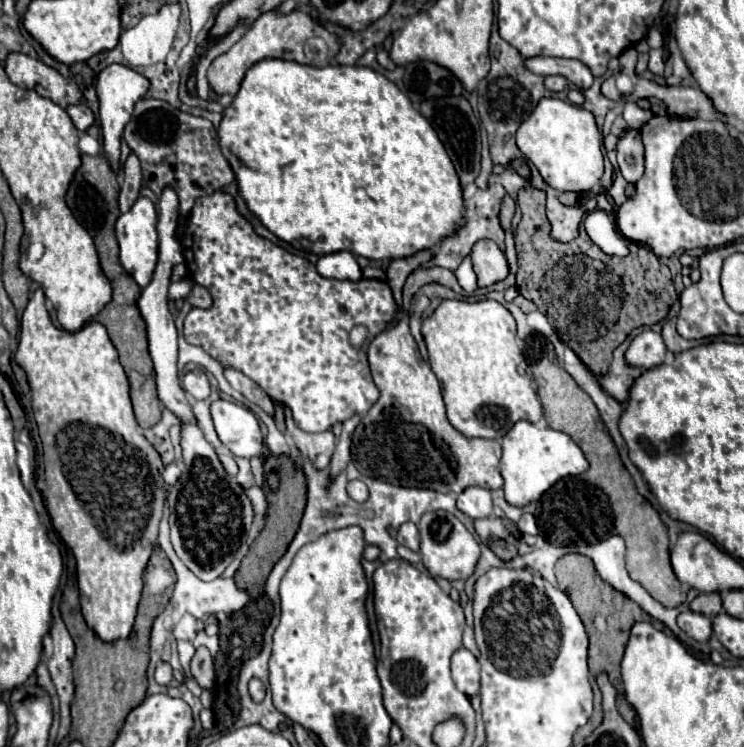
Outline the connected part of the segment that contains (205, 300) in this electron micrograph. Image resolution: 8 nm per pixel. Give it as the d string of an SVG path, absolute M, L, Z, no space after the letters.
M197 283L193 285L193 291L191 295L187 297L187 301L193 305L193 307L201 307L201 309L209 309L211 307L211 295L205 287L199 287Z

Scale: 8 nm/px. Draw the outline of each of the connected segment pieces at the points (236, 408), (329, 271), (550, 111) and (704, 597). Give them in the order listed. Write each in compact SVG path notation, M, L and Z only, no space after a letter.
M217 399L211 405L211 417L215 421L215 431L221 443L233 455L245 459L267 455L259 421L245 405Z
M349 251L321 255L317 261L317 271L327 279L349 279L349 281L361 279L361 269Z
M543 97L531 117L517 129L515 139L519 151L537 167L545 183L557 191L591 191L603 175L601 137L593 115L583 107Z
M701 593L695 601L691 601L691 611L707 615L707 617L715 617L721 613L721 597L719 593Z

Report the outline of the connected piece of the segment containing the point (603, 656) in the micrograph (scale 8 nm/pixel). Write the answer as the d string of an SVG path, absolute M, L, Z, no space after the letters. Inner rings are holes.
M577 553L561 557L561 559L557 561L557 565L555 565L555 577L557 577L559 587L567 593L567 597L571 599L571 603L575 603L575 609L579 611L579 617L583 619L583 625L587 627L587 631L589 631L589 635L591 635L591 645L589 645L589 669L591 669L593 675L597 675L597 673L607 673L607 675L609 675L609 679L611 679L611 683L613 683L613 687L617 689L617 695L619 695L619 699L617 699L617 709L619 709L619 713L623 715L623 719L625 719L627 723L635 725L635 717L637 717L637 715L635 715L633 707L631 707L631 705L627 703L627 699L625 699L623 683L621 683L621 673L619 673L619 663L621 663L621 659L623 659L623 651L625 651L625 645L627 645L629 631L631 631L633 623L637 623L637 621L647 621L647 623L651 623L651 625L655 625L655 627L659 627L659 623L657 623L653 617L649 617L649 615L647 615L637 603L633 603L629 597L617 593L611 585L607 585L605 581L601 581L601 577L593 577L593 575L597 575L593 563L591 563L587 557L577 555ZM595 615L603 615L603 617L605 617L605 621L607 621L607 633L605 633L605 635L599 635L599 633L595 631L595 627L593 627L593 617L595 617Z

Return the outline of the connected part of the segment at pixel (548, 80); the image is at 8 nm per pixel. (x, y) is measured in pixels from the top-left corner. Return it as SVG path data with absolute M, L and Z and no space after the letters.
M555 75L555 77L545 77L543 79L543 83L545 83L545 87L549 89L549 91L563 91L569 83L567 83L567 79L565 77L559 77L559 75Z

